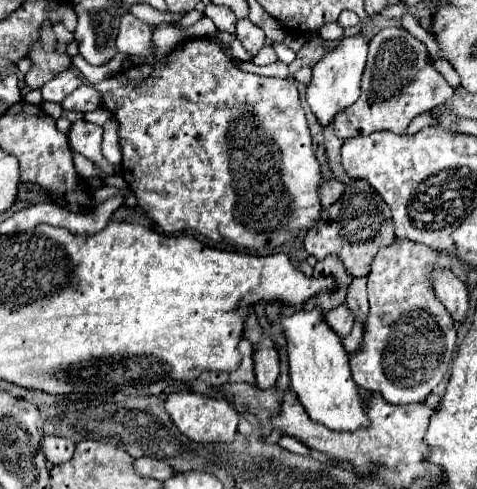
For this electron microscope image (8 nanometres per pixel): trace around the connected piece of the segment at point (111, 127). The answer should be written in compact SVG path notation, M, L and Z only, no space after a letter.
M112 118L103 126L104 157L110 159L111 164L119 164L120 157L122 157L120 145L118 145L118 137L116 137L116 129L118 129L118 122Z

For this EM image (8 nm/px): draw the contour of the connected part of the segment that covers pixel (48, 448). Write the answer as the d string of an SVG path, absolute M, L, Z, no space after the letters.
M46 435L42 439L42 451L50 465L66 463L72 457L74 447L76 445L70 439L62 439L62 437L54 437L54 435Z

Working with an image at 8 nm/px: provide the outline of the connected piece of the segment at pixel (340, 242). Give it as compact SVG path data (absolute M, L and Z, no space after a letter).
M354 179L346 185L344 195L334 205L322 209L316 227L312 227L304 237L304 249L318 261L334 253L344 261L344 267L350 275L366 275L370 271L370 263L376 251L382 245L390 245L392 241L394 225L390 207L380 199L370 183L366 183L364 179Z

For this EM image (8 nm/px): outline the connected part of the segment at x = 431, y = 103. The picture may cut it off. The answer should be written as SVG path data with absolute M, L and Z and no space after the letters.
M388 27L382 29L374 35L374 39L370 41L370 51L368 51L368 61L366 61L366 69L362 75L362 93L358 97L356 103L352 103L352 107L348 107L346 111L340 111L334 117L334 131L340 139L348 139L348 137L362 137L362 135L370 135L372 131L392 131L392 133L404 133L406 127L410 125L410 121L424 113L424 111L432 111L434 107L446 105L452 101L454 97L454 87L448 85L448 81L430 65L428 61L428 49L426 45L412 37L406 29L402 27Z

